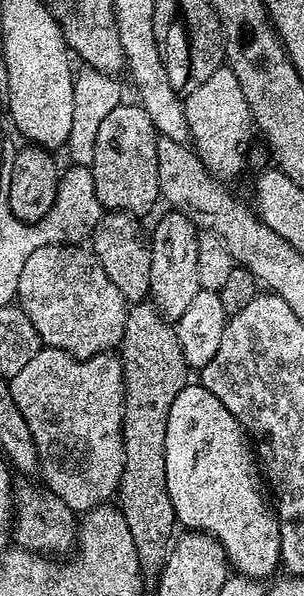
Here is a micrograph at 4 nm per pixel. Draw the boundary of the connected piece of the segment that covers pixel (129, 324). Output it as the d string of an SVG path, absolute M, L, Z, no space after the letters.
M135 302L128 307L121 359L125 382L125 462L121 470L117 507L125 522L129 522L129 534L133 534L133 546L137 546L139 565L144 573L155 574L163 567L173 540L171 531L177 528L173 502L169 502L169 490L165 486L165 422L169 422L173 398L177 398L189 382L189 369L185 354L181 354L181 342L177 342L172 321L160 316L159 309L151 302Z

